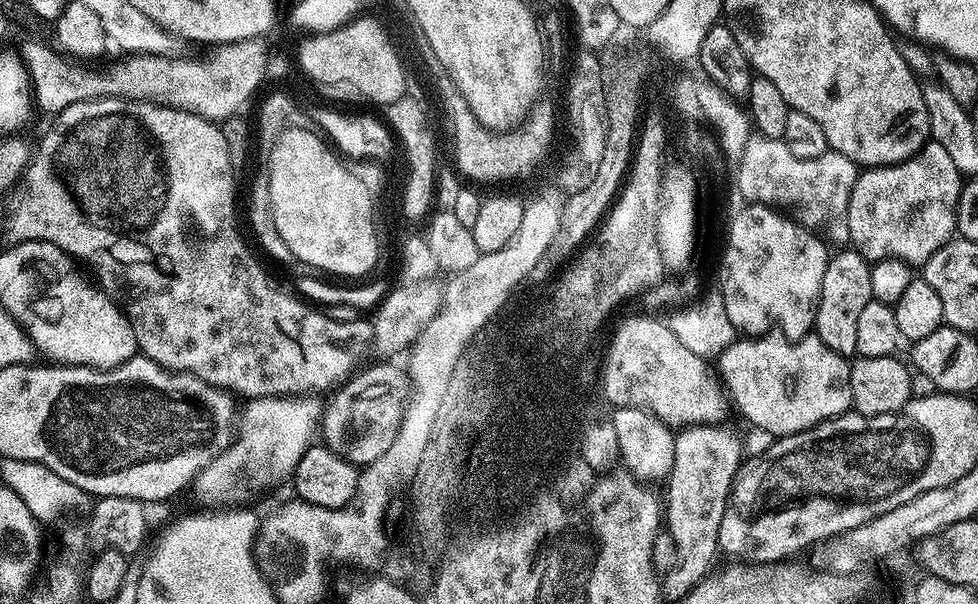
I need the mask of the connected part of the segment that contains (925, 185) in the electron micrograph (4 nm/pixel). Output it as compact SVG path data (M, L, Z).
M929 139L919 152L901 164L861 171L854 182L848 207L848 238L851 247L861 252L869 262L898 258L913 266L923 266L936 251L957 235L956 207L961 187L962 177L958 166L954 166L950 154L946 154L946 149L934 139Z

